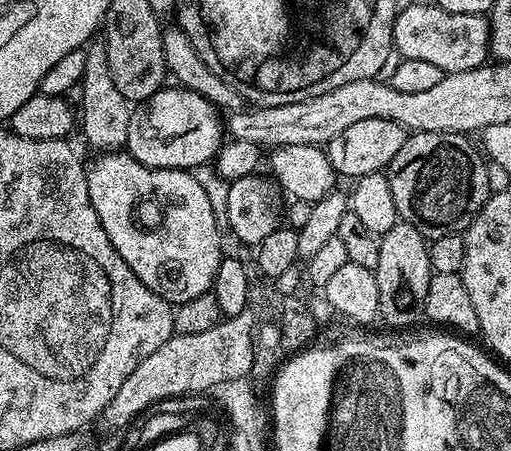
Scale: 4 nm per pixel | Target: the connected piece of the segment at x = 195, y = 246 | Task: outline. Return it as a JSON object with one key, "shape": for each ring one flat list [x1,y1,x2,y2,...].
{"shape":[[122,149,103,154,94,164,91,162,86,169,88,197,92,201,92,209,96,209,96,217,100,217,100,225,104,225,104,233,108,233,108,241,112,241,112,249,116,249,116,253,120,253,120,257,124,257,128,269,132,269,132,273,136,273,136,277,140,277,140,281,144,281,144,285,148,285,148,289,152,289,152,293,156,293,161,299,167,299,171,305,192,301,192,297,200,297,205,291,211,290,214,286,216,269,224,258,222,239,218,236,218,219,214,216,214,203,210,200,209,193,202,188,201,181,194,175,197,174,180,169,149,167,136,161]]}

